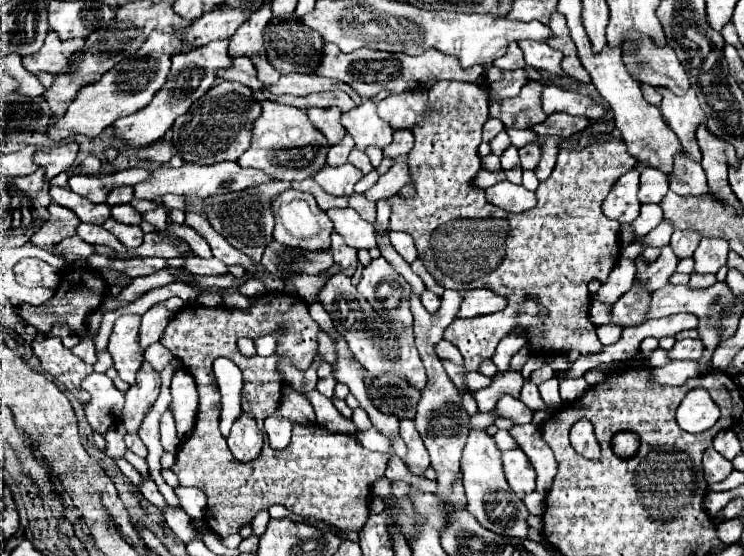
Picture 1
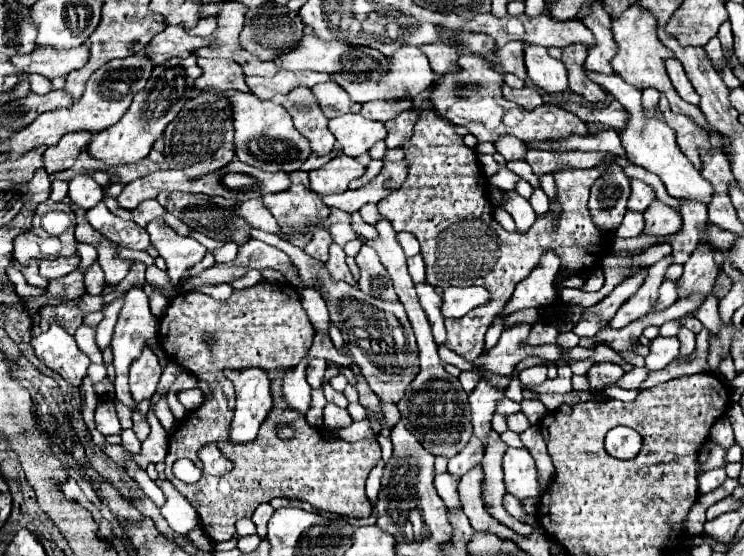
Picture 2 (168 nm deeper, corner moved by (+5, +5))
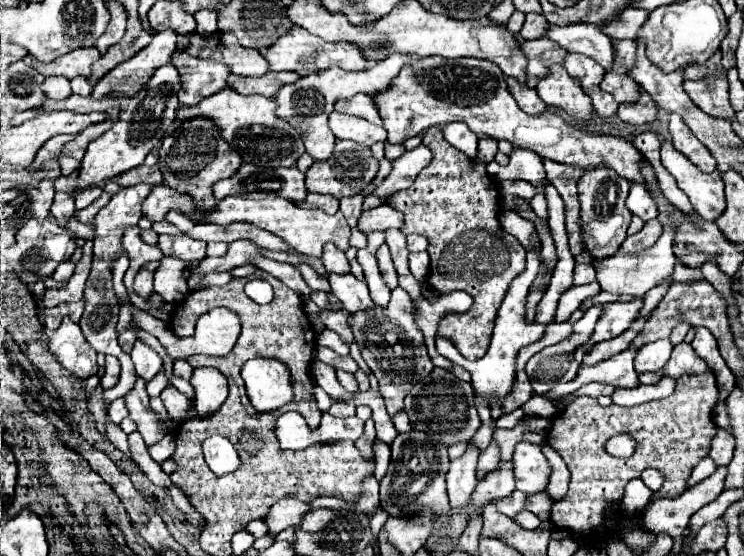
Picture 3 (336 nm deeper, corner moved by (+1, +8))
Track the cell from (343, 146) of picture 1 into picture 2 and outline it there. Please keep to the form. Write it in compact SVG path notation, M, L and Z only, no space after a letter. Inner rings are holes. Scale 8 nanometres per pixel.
M332 150L330 154L326 154L326 156L316 156L316 154L310 154L310 156L306 159L306 164L302 164L300 170L306 170L306 172L310 172L310 170L314 170L314 168L320 168L322 164L326 164L332 156L336 156L336 154L340 154L340 150Z

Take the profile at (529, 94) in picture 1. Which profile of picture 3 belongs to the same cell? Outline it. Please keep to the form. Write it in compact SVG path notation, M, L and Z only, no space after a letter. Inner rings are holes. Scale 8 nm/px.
M508 77L506 83L508 83L508 91L512 93L512 97L516 99L518 107L520 107L524 113L528 113L528 115L540 115L540 113L544 113L544 111L548 109L548 107L542 103L542 99L538 97L536 89L530 89L526 83L520 83L520 81L512 79L512 77Z

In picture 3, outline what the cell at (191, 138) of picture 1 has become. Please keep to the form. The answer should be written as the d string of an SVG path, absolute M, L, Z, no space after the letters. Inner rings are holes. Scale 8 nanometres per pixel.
M190 119L182 123L182 127L168 135L160 145L158 167L162 171L164 183L182 195L190 195L196 207L202 211L212 211L218 203L212 193L212 185L220 179L232 177L240 165L242 157L230 151L228 143L220 137L220 131L210 119Z

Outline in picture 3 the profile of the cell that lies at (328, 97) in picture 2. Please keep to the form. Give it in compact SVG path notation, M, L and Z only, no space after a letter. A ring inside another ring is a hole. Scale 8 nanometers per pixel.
M358 93L356 97L352 97L348 101L338 101L336 103L336 111L362 117L362 119L374 123L374 125L382 125L382 119L380 119L374 103L372 103L372 97L368 97L364 93Z

